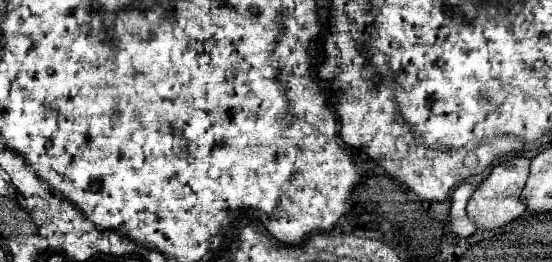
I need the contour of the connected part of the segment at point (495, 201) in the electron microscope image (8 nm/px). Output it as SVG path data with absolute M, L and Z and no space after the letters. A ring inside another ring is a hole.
M521 155L511 157L509 161L493 167L491 175L479 185L479 189L473 193L473 197L467 205L467 213L477 223L477 229L497 229L525 213L527 203L521 197L521 193L525 189L527 177L529 177L529 159L521 157Z

